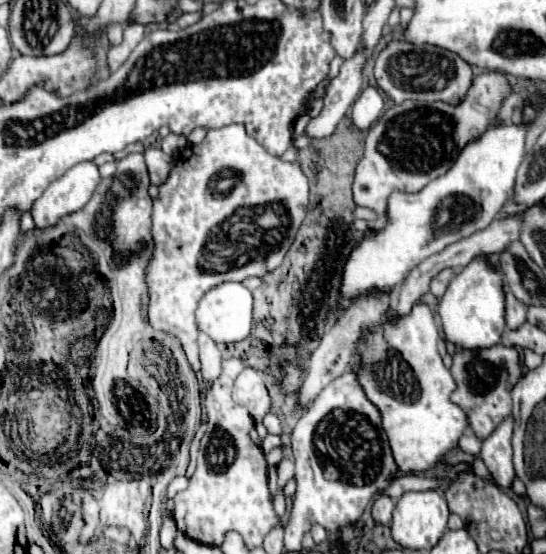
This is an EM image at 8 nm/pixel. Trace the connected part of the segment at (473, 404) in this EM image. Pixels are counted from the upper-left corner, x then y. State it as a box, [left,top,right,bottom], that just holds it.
[452,345,520,439]

